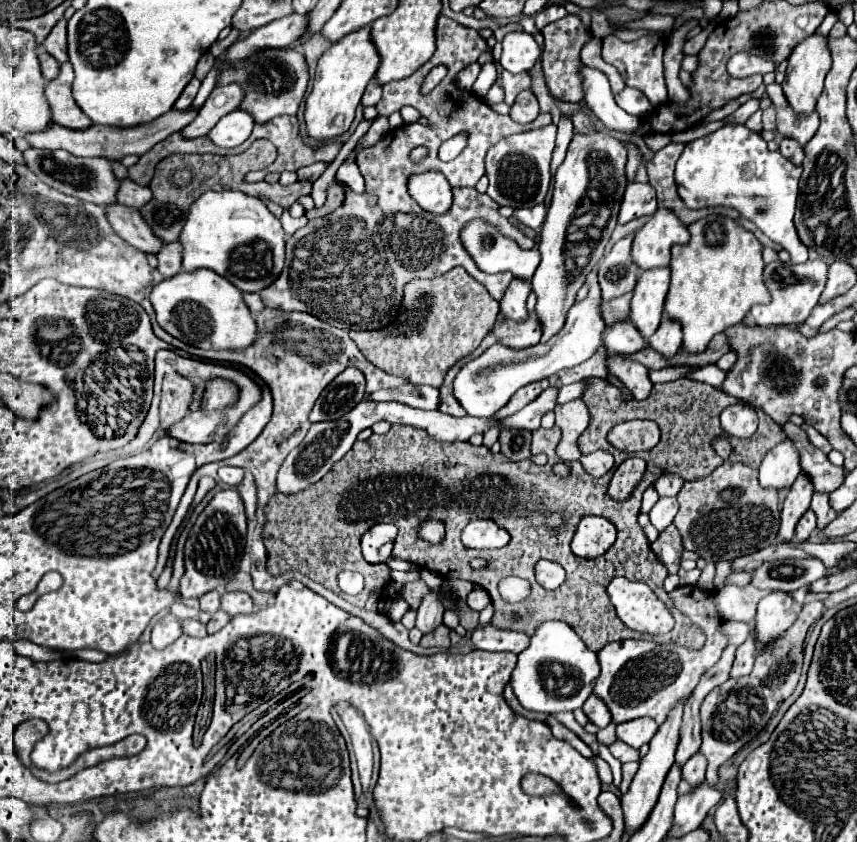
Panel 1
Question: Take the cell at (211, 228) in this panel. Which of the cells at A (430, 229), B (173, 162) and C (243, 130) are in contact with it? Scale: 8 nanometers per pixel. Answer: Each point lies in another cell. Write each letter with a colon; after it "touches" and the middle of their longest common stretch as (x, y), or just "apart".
A: touches (281, 269)
B: touches (217, 191)
C: apart

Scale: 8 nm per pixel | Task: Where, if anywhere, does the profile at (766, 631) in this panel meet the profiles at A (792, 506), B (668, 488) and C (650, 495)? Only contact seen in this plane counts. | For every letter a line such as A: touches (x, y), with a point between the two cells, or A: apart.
A: apart
B: apart
C: apart

